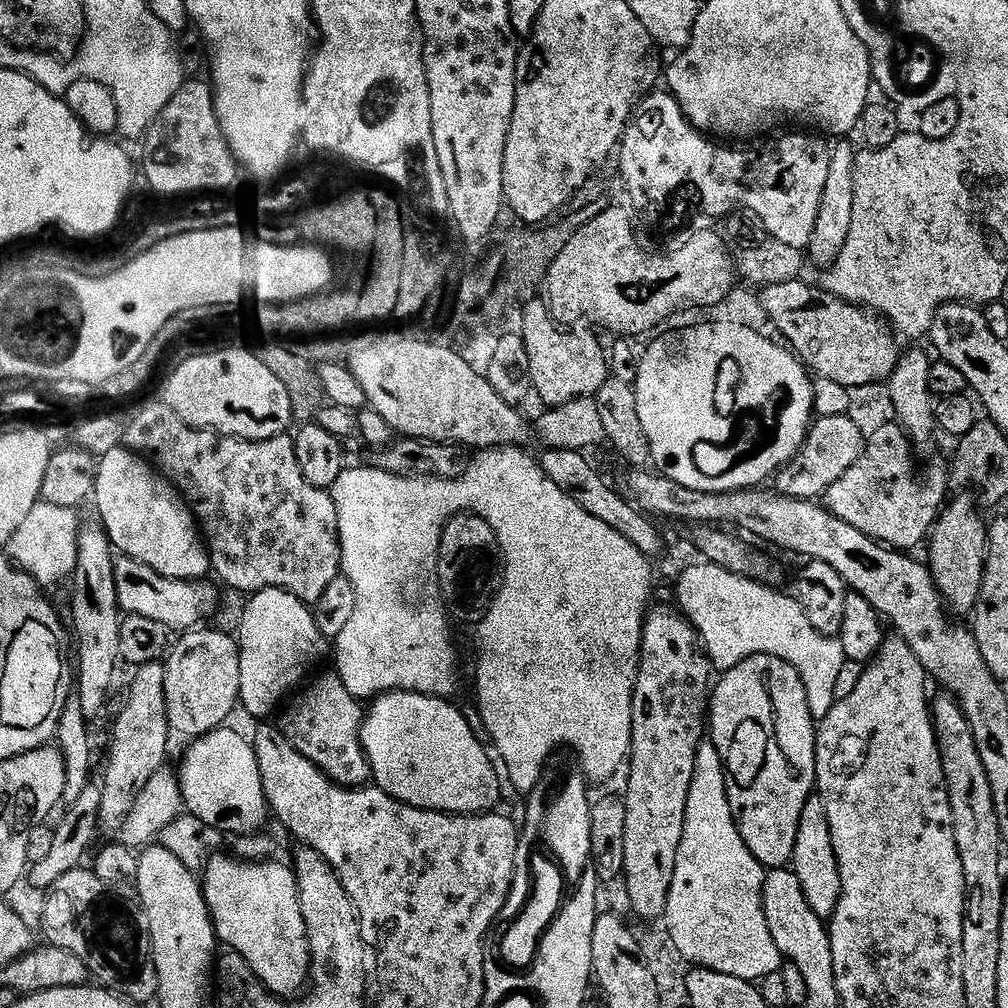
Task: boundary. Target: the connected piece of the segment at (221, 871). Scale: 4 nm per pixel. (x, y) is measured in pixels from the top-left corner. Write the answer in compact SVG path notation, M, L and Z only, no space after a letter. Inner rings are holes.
M224 855L213 856L202 873L204 901L212 915L216 939L221 945L229 944L229 949L247 962L272 995L295 997L309 983L312 970L295 871L277 862L253 862Z

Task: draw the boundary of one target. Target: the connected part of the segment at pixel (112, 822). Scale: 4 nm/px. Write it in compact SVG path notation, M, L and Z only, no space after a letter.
M163 663L142 664L135 669L136 677L132 680L132 685L128 688L128 705L120 712L120 717L116 720L116 725L112 728L112 738L106 744L108 750L108 765L104 768L104 784L100 788L100 823L106 829L119 829L120 823L126 814L134 806L138 794L154 778L156 771L165 767L168 756L168 715L166 714L166 674Z

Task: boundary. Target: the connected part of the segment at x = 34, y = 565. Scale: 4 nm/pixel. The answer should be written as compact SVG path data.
M43 502L36 504L22 526L14 530L14 534L8 539L6 555L21 572L27 574L37 585L60 584L73 575L78 562L79 536L82 531L82 523L78 517L77 509L66 506L50 506Z

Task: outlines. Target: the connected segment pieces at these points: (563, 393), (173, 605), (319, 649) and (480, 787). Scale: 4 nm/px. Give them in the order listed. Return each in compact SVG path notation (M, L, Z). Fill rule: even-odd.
M555 323L550 328L528 328L526 350L530 354L530 378L533 393L549 409L560 408L575 400L595 397L596 391L610 379L610 356L602 343L601 337L595 336L589 330L565 330Z
M125 555L115 561L113 572L121 613L150 618L169 630L192 630L217 611L216 588L204 580L171 580Z
M267 588L261 592L251 593L250 599L245 603L244 613L240 619L238 629L238 643L240 645L240 703L252 716L268 718L276 707L281 707L280 699L299 682L304 671L311 664L320 660L324 652L326 638L318 630L313 609L281 588Z
M386 692L375 697L366 708L364 725L360 727L360 744L368 756L375 787L381 788L396 800L401 800L403 804L431 812L484 814L495 809L492 807L500 800L502 776L489 749L480 745L467 718L447 699L423 696L417 692Z

